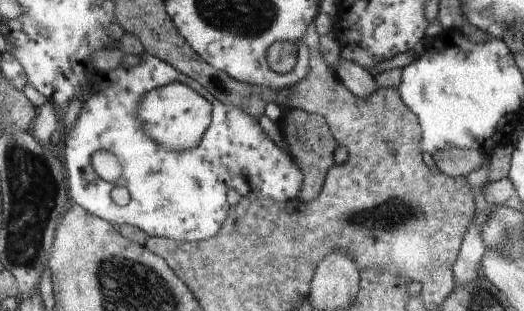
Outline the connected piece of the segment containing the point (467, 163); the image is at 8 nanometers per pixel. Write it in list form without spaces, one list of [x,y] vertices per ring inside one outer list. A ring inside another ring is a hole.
[[[452,146],[431,154],[439,171],[453,177],[466,177],[471,171],[483,167],[487,163],[488,156],[491,159],[491,154],[487,155],[475,149],[465,150]]]

